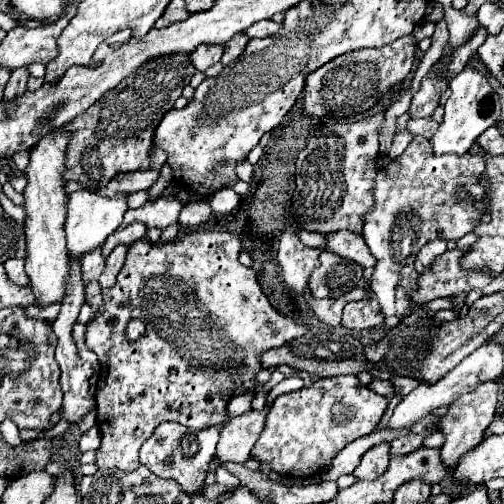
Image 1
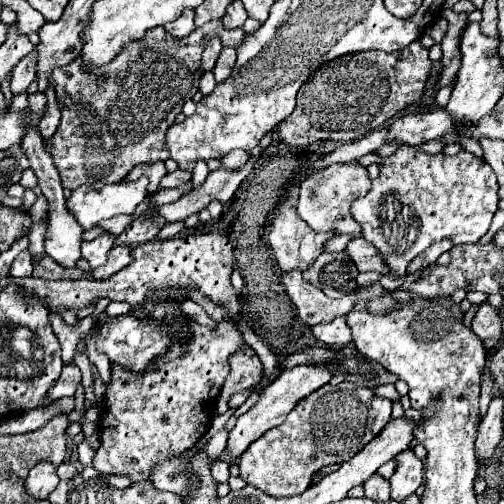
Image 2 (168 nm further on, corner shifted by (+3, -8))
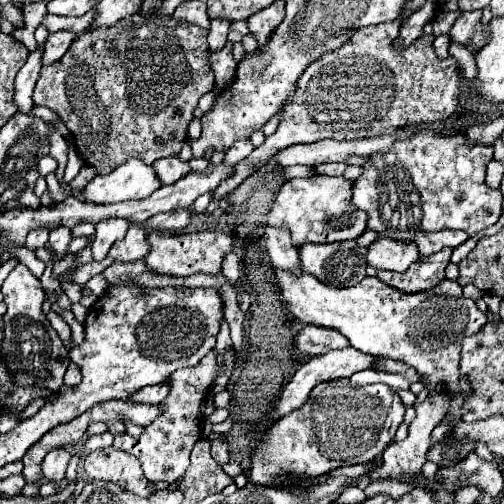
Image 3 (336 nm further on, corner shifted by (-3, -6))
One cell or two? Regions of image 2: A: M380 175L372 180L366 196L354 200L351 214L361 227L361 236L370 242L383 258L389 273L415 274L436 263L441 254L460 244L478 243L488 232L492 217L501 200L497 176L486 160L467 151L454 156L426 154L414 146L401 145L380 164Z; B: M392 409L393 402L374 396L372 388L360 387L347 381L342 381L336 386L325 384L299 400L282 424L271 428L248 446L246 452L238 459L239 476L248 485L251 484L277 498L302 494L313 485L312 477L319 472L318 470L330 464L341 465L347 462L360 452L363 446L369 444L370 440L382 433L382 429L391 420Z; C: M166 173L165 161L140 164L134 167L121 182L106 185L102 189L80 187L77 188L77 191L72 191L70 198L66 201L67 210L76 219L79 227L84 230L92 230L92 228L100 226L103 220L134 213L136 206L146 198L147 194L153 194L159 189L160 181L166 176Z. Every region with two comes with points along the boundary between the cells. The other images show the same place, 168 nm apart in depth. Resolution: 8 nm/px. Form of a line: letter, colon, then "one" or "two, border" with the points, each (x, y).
A: two, border (453, 245), (447, 238), (435, 241), (410, 262), (406, 267), (407, 272)
B: one
C: two, border (122, 181), (129, 182), (143, 176), (147, 180), (146, 190), (148, 193)

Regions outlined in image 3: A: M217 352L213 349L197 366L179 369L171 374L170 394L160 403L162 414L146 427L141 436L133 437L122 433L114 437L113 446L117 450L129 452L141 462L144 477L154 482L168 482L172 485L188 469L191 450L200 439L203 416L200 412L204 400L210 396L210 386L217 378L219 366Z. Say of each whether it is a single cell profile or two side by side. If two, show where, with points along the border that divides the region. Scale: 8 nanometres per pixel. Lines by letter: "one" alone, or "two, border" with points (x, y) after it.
A: one

